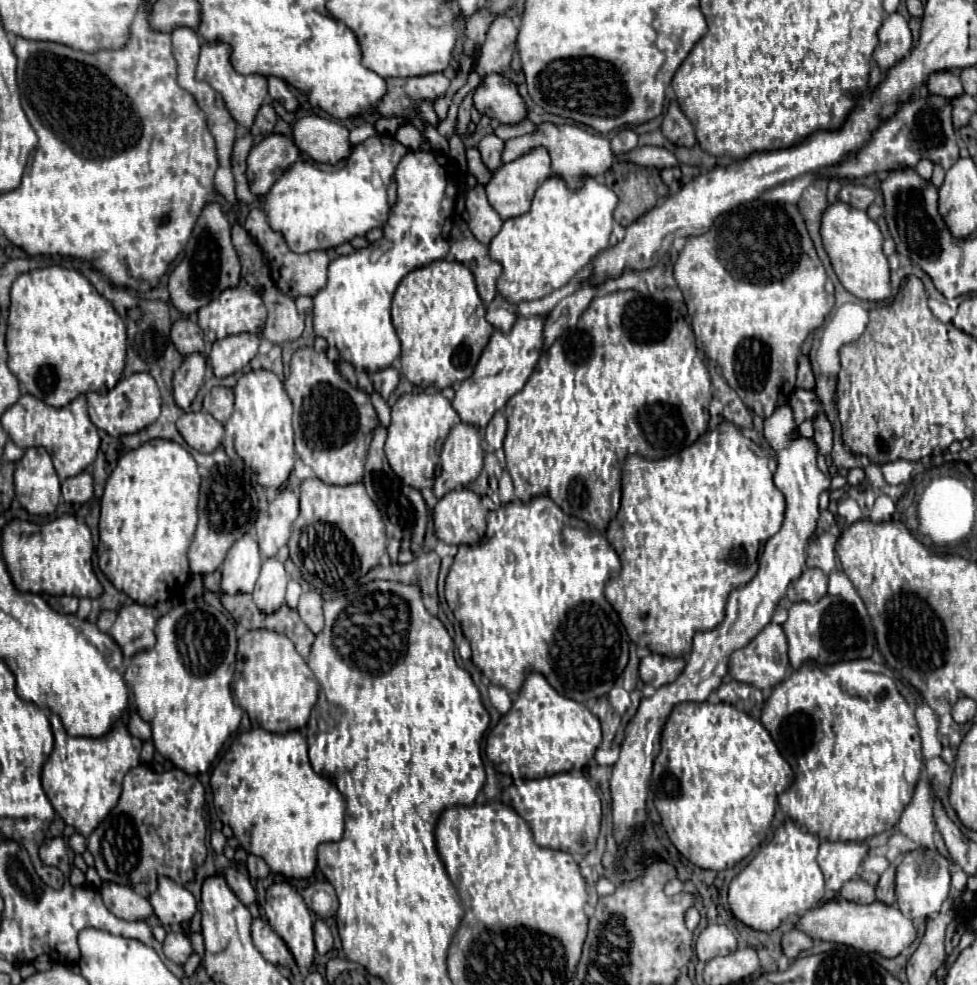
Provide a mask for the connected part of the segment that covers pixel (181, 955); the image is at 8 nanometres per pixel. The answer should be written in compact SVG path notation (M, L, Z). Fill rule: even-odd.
M168 933L164 939L164 955L176 963L186 963L192 953L192 943L182 933Z

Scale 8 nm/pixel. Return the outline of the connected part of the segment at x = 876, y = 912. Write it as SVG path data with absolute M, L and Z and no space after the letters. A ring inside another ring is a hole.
M836 897L832 901L826 901L820 907L810 909L806 915L800 917L798 929L806 931L812 939L842 943L860 951L878 953L882 957L900 955L906 947L914 943L918 935L914 923L908 917L904 917L896 905L886 905L882 901L874 901L870 905L858 905L842 897Z

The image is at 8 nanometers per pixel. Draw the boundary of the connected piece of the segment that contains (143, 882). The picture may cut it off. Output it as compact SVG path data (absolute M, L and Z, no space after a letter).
M138 765L124 777L124 789L120 795L118 805L110 811L110 815L94 829L94 833L88 837L88 849L94 855L94 867L98 875L104 881L114 881L120 885L140 887L142 895L148 897L156 889L156 861L152 857L152 845L156 839L168 839L168 849L178 847L178 865L190 863L190 867L196 867L196 863L204 863L206 859L206 822L202 817L204 811L204 787L194 777L180 769L154 773L146 765Z

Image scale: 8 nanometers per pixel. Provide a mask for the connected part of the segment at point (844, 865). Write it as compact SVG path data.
M824 841L820 843L818 851L818 865L826 879L826 889L838 891L846 881L850 881L858 865L862 863L864 855L868 853L866 843L834 843Z

